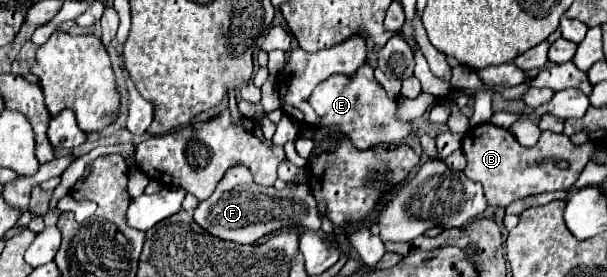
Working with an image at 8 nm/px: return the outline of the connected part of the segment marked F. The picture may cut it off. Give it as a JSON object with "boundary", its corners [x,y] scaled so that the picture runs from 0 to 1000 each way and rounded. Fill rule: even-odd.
{"boundary":[[[379,606],[362,650],[346,715],[333,722],[323,751],[323,801],[343,845],[366,866],[382,866],[389,881],[418,881],[432,852],[461,830],[498,816],[507,830],[527,830],[527,780],[521,758],[521,722],[507,664],[471,671],[465,693],[455,679],[435,679],[418,664],[405,606]]]}

